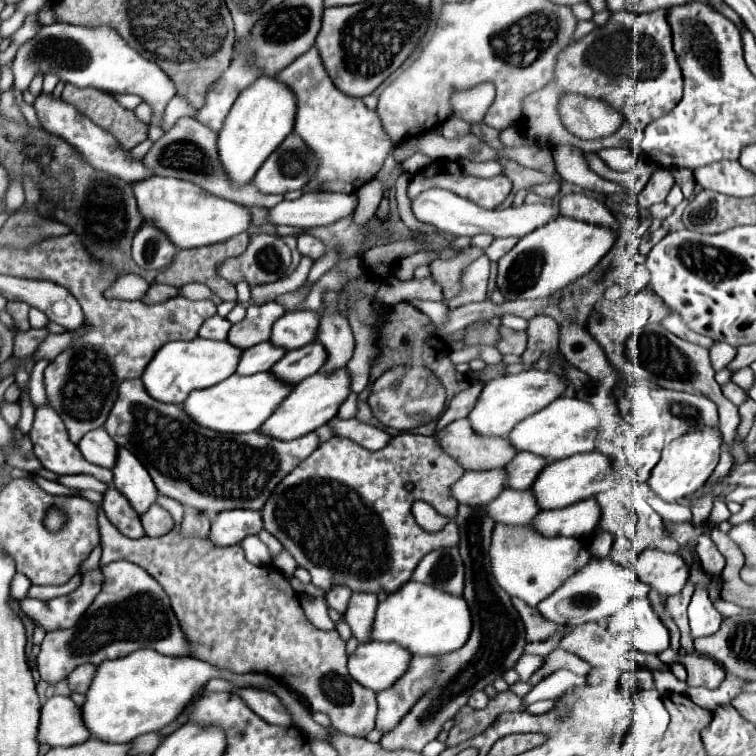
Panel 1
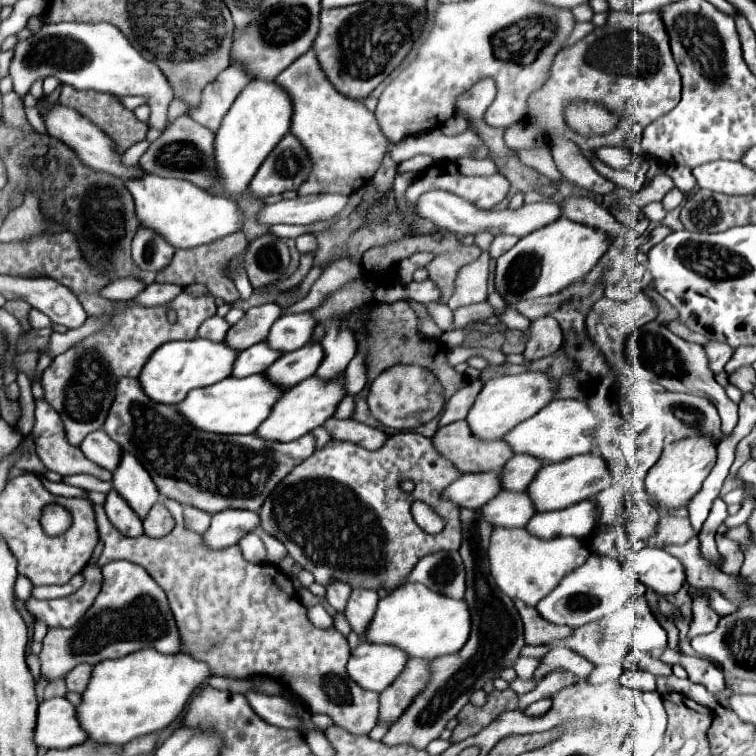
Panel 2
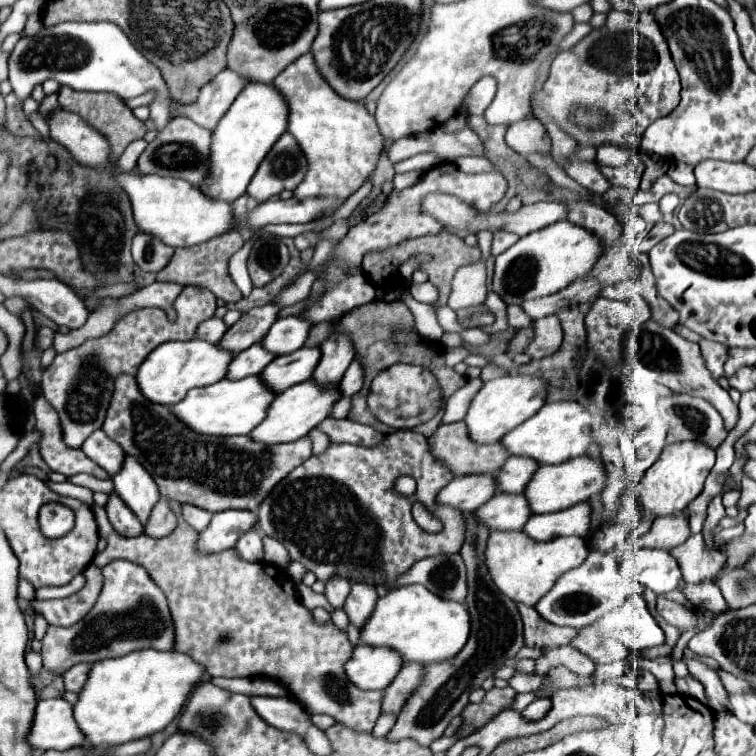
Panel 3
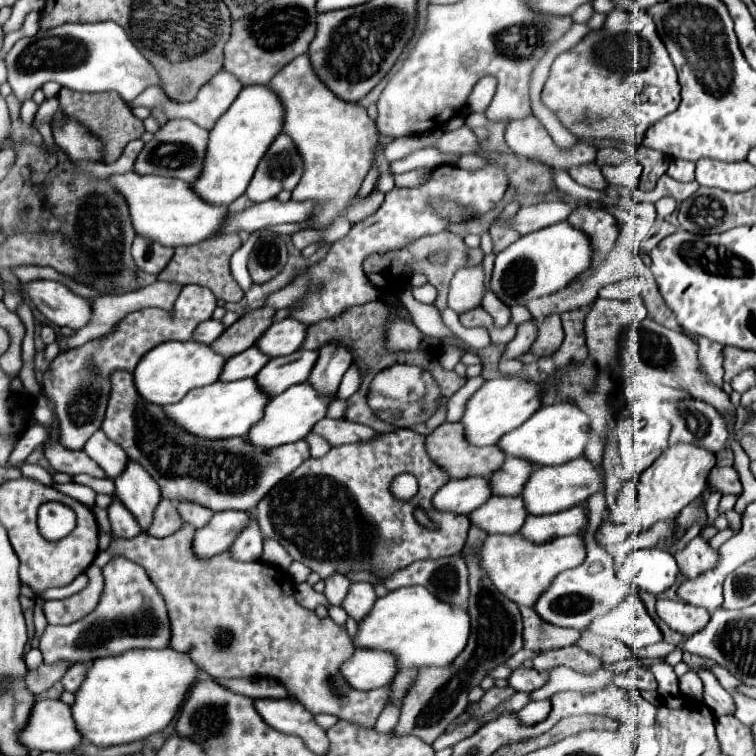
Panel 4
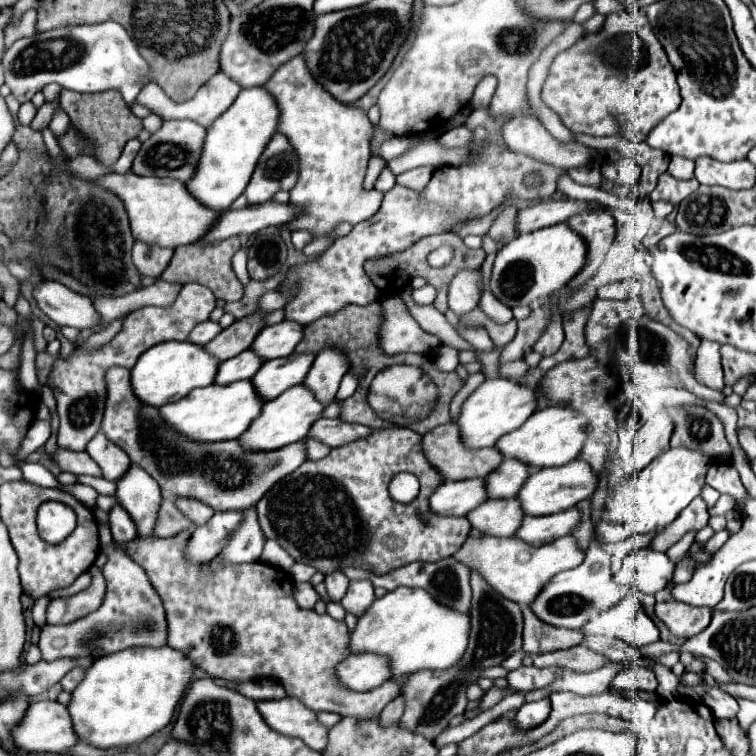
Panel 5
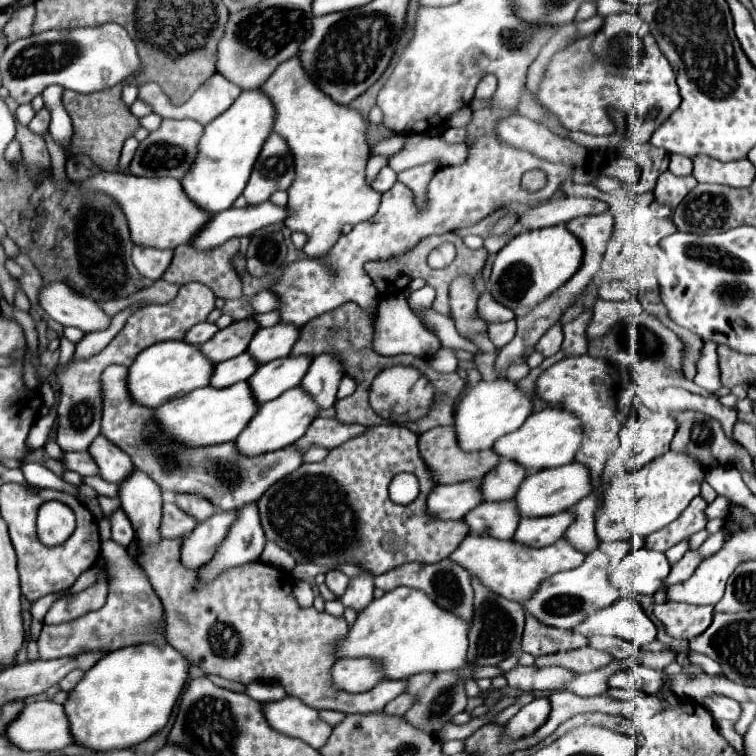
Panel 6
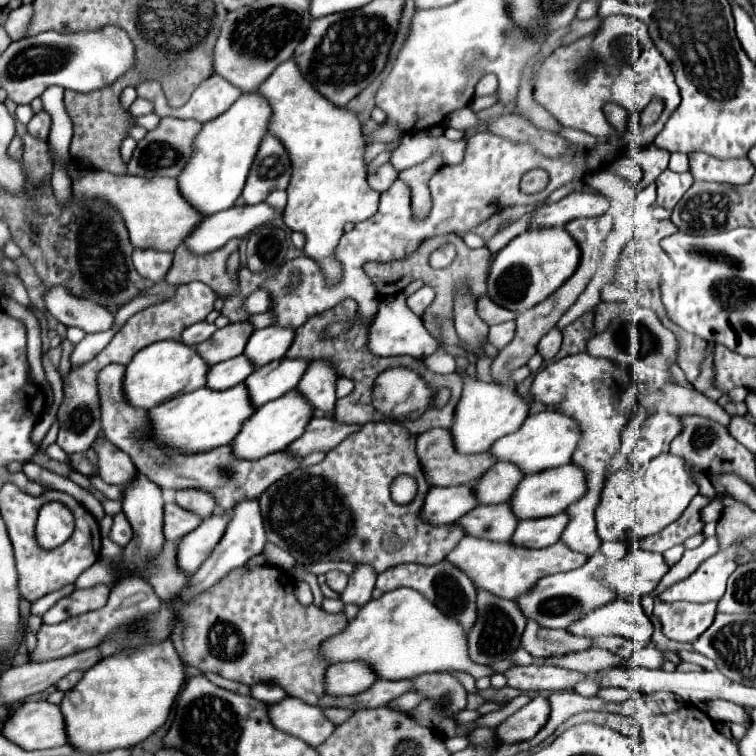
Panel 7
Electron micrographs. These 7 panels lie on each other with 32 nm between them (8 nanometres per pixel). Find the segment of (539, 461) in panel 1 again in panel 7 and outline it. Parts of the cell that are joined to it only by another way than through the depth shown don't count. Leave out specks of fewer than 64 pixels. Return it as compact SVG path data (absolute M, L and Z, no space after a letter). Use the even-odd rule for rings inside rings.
M498 462L494 464L476 484L474 492L480 504L500 504L508 502L524 478L524 472L514 466L512 462Z

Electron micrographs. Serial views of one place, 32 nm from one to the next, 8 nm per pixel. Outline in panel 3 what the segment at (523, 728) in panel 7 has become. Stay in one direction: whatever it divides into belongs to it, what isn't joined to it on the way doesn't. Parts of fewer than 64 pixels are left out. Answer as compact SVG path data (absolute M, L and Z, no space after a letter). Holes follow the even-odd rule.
M540 698L540 700L532 702L526 710L522 710L522 716L524 716L526 720L540 720L540 718L544 718L544 716L548 714L550 708L552 708L550 698Z

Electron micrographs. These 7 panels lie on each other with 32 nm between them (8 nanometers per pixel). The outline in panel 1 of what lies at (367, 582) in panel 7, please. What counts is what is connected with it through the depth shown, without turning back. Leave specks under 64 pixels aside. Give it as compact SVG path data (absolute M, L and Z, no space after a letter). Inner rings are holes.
M360 592L360 594L352 594L350 598L350 606L348 606L348 612L344 614L344 620L360 644L368 642L372 636L376 606L378 606L376 594Z

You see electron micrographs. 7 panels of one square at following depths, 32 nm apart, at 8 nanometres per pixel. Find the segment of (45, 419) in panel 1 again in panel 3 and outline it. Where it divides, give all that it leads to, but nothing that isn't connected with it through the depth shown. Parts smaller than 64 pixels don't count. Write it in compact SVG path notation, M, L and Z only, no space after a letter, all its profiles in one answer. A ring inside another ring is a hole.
M44 396L36 398L34 416L36 416L34 428L42 434L42 438L38 442L40 456L52 472L60 472L64 476L74 476L74 474L86 472L86 474L92 474L102 480L112 478L106 470L102 470L92 460L88 460L82 450L76 450L76 448L70 448L64 444L60 418L58 418L56 410L44 400Z

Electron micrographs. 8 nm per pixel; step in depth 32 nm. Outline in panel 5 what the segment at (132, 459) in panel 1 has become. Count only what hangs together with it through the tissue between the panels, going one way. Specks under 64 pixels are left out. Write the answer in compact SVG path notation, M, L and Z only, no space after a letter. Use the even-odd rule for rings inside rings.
M130 464L128 472L116 482L116 500L126 508L138 526L140 536L152 536L156 510L160 508L160 486L138 464Z

